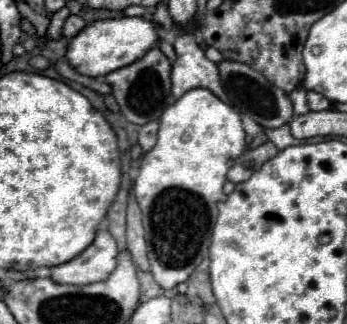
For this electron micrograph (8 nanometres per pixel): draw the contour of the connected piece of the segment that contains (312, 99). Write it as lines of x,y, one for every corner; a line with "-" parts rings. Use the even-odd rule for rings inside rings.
307,92
307,104
311,110
329,110
331,102
319,92

